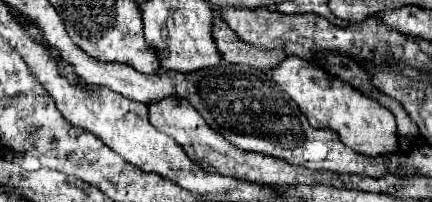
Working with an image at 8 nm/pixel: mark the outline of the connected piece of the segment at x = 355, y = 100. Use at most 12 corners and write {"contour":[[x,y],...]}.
{"contour":[[286,57],[274,81],[314,129],[394,155],[396,121],[318,65]]}

